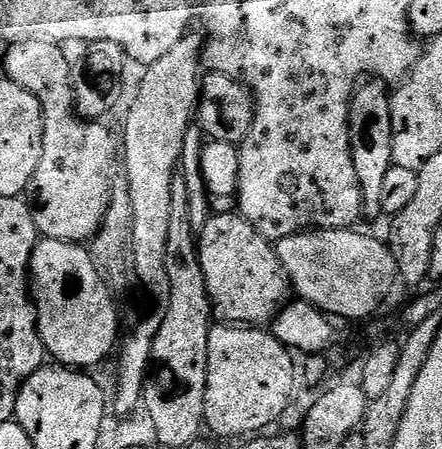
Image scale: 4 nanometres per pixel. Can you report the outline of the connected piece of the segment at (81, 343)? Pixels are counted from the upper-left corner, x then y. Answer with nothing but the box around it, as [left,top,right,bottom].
[31,239,121,371]

